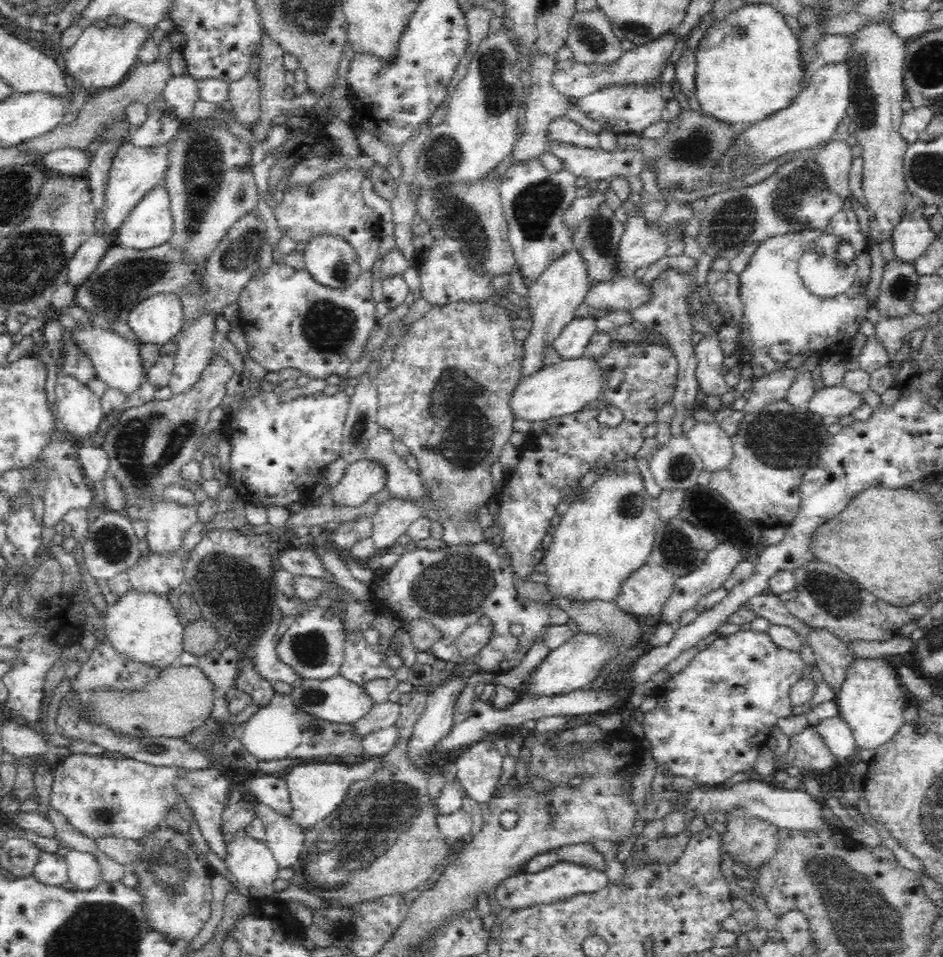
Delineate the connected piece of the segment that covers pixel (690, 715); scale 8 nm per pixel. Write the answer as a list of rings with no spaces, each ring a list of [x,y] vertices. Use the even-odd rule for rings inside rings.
[[[749,625],[746,630],[738,631],[734,634],[719,636],[716,640],[710,643],[702,651],[698,651],[690,663],[684,667],[678,674],[671,676],[666,682],[658,682],[656,688],[651,692],[651,696],[657,698],[656,705],[652,710],[644,712],[643,727],[645,728],[645,737],[651,741],[650,748],[644,748],[643,751],[653,753],[653,758],[656,763],[665,762],[675,775],[683,775],[688,779],[692,779],[706,786],[716,786],[727,779],[731,778],[739,772],[745,772],[755,767],[758,747],[766,741],[769,736],[769,728],[773,724],[783,718],[788,718],[794,714],[792,710],[793,702],[789,697],[789,688],[796,682],[798,676],[802,673],[802,668],[805,662],[800,655],[790,652],[774,642],[773,636],[768,634],[768,631],[753,630]]]

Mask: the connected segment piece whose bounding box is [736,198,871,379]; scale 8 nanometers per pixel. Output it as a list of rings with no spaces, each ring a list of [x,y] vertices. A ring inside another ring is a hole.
[[[847,198],[841,212],[825,228],[803,227],[800,230],[772,234],[760,240],[746,266],[736,275],[738,297],[744,310],[742,323],[750,327],[747,333],[750,354],[746,362],[752,379],[781,369],[785,362],[808,348],[816,348],[821,356],[829,353],[846,357],[850,351],[850,342],[859,325],[866,320],[867,311],[871,307],[866,297],[870,267],[867,240],[859,229],[856,213]],[[829,233],[841,236],[852,247],[856,274],[852,285],[845,292],[835,296],[820,296],[806,287],[799,273],[799,260],[811,241]]]

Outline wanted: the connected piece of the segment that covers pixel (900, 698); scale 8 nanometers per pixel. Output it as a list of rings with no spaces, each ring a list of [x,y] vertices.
[[[858,658],[847,669],[844,680],[836,692],[839,716],[850,727],[858,748],[878,750],[889,743],[897,732],[906,726],[904,710],[909,693],[895,674],[891,664],[884,659]]]

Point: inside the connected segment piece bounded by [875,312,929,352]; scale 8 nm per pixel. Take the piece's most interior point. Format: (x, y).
(893, 331)

